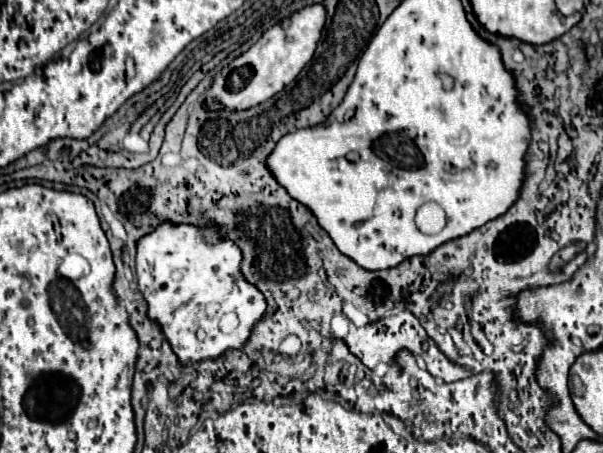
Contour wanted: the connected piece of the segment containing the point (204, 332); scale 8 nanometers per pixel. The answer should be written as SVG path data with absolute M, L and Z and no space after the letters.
M165 222L155 232L143 236L137 244L137 278L139 278L139 290L149 306L149 318L161 324L163 334L173 346L181 364L219 358L221 354L227 352L227 348L241 346L247 340L251 328L259 322L259 318L267 310L261 292L249 282L241 280L239 272L241 250L229 240L219 240L209 248L209 244L203 240L207 232L219 234L217 228L197 228L181 224L177 226Z

